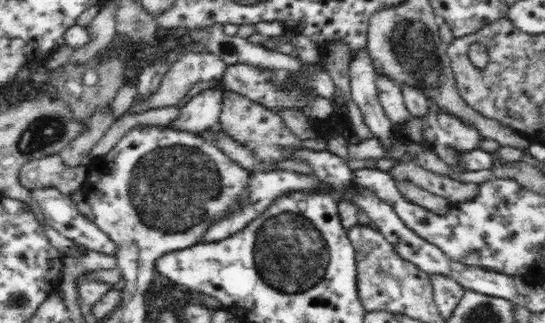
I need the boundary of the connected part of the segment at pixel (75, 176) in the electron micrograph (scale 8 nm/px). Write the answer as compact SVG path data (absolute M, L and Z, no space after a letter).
M54 154L52 156L46 156L42 159L37 159L31 162L26 162L19 171L18 183L22 188L26 188L28 191L35 188L57 188L60 193L71 197L71 195L76 191L82 189L87 176L88 167L90 164L85 164L82 166L76 166L70 168L62 162L59 154Z

